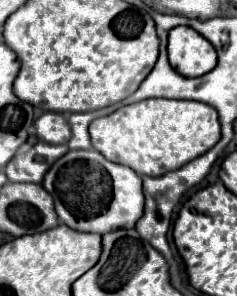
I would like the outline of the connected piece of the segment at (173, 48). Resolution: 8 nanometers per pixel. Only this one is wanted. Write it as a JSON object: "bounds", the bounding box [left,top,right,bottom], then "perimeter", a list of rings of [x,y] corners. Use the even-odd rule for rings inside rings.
{"bounds":[168,26,216,76],"perimeter":[[[176,26],[168,34],[168,58],[182,76],[204,76],[216,66],[214,46],[188,26]]]}

